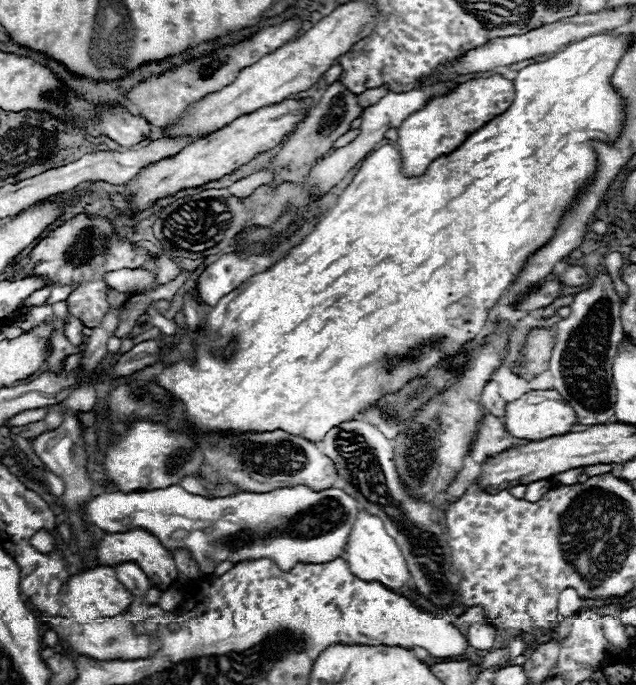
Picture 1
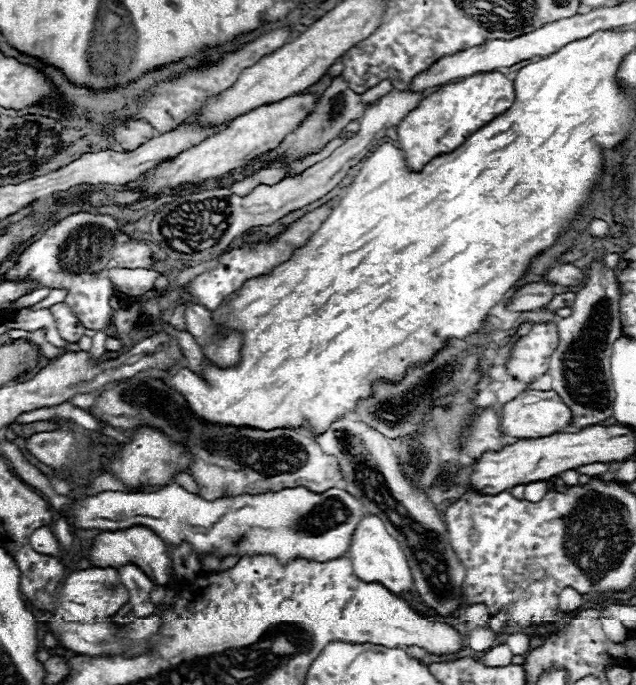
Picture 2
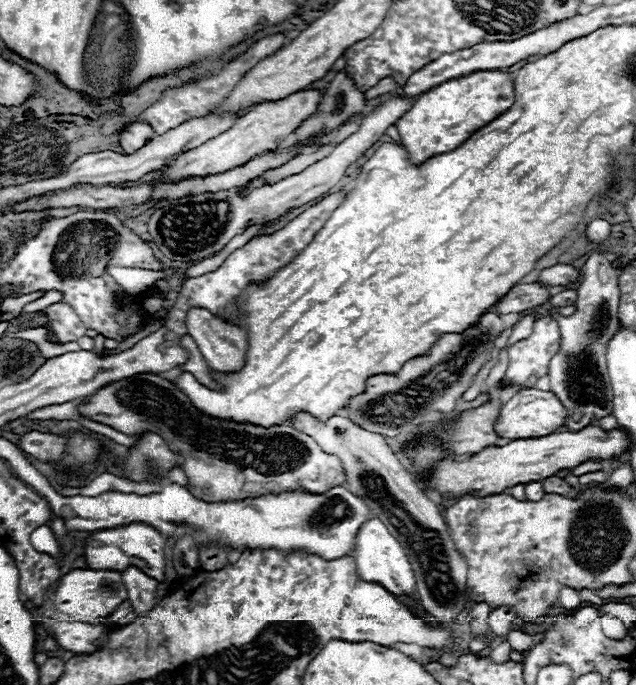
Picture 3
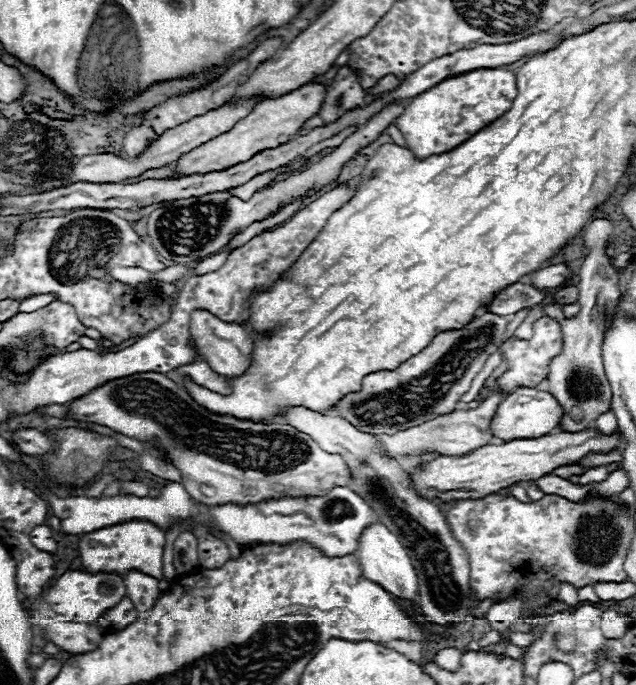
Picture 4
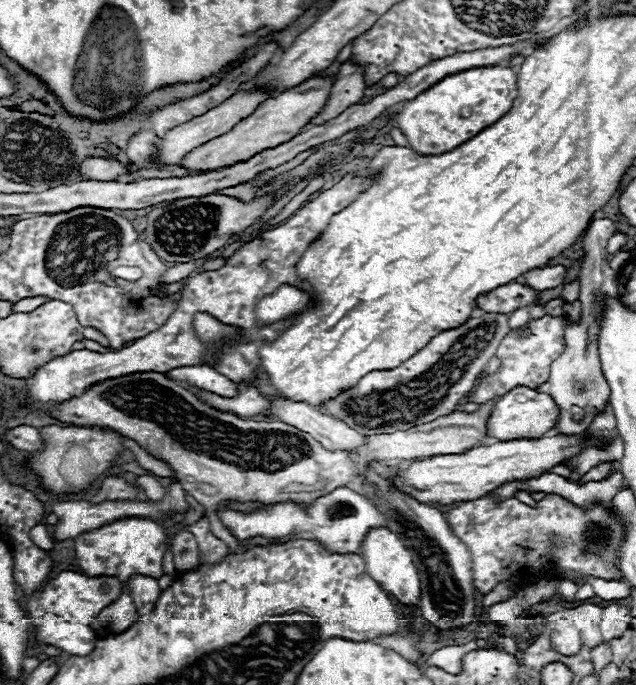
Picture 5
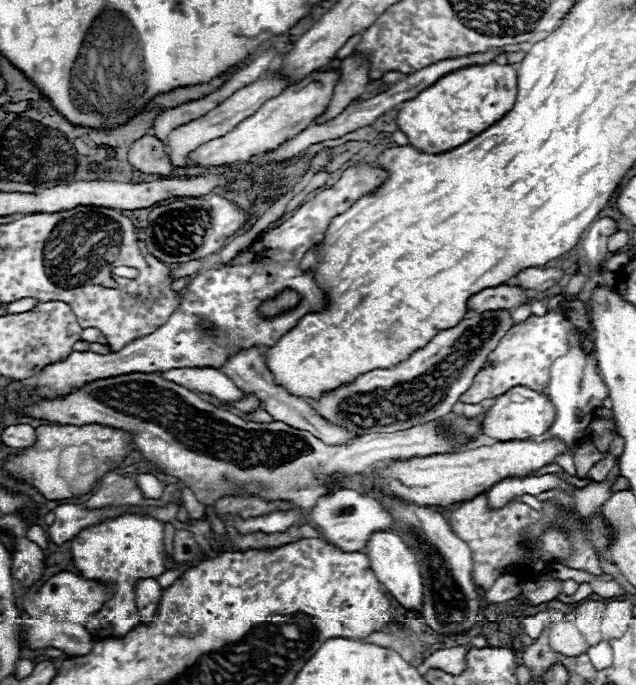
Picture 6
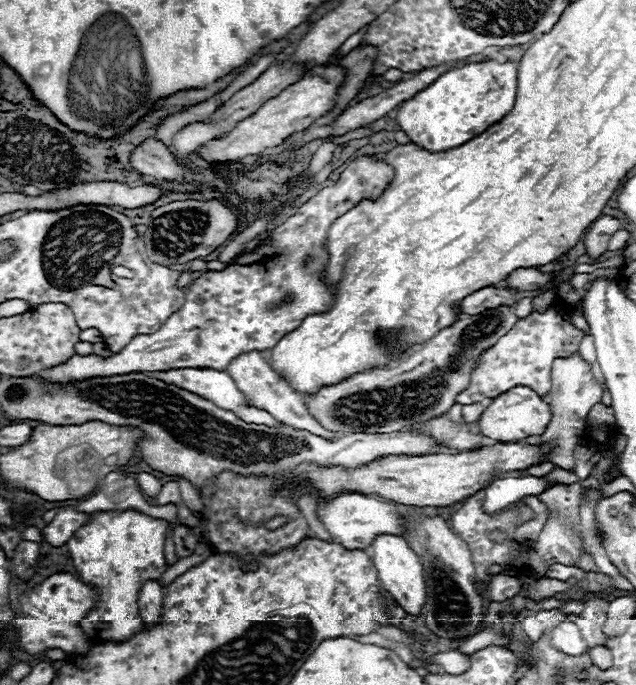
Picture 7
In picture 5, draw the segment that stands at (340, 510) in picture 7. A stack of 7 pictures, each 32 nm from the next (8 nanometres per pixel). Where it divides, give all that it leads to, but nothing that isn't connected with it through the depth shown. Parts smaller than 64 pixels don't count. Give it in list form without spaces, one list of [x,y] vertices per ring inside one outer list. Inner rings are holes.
[[[334,488],[330,494],[316,498],[310,506],[292,502],[292,500],[284,500],[284,502],[276,502],[276,504],[268,504],[264,510],[258,512],[240,512],[240,510],[232,510],[232,508],[218,508],[216,516],[220,518],[220,522],[224,524],[226,530],[230,530],[234,534],[236,540],[248,540],[248,538],[286,538],[292,534],[302,534],[302,532],[310,532],[312,540],[320,542],[328,552],[336,552],[336,554],[350,554],[350,552],[358,552],[366,532],[378,524],[386,526],[384,516],[374,508],[374,504],[370,504],[370,500],[366,500],[364,496],[356,494],[350,488]]]

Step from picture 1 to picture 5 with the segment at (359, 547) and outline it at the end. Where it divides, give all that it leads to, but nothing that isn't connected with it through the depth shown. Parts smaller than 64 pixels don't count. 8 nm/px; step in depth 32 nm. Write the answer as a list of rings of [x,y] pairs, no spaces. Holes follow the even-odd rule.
[[[376,526],[376,528],[368,530],[368,534],[366,534],[366,538],[364,538],[358,554],[366,562],[366,574],[370,574],[386,592],[390,592],[392,596],[396,596],[404,604],[418,604],[418,600],[420,600],[418,570],[416,570],[416,566],[412,562],[410,552],[398,540],[398,536],[394,536],[388,528]]]

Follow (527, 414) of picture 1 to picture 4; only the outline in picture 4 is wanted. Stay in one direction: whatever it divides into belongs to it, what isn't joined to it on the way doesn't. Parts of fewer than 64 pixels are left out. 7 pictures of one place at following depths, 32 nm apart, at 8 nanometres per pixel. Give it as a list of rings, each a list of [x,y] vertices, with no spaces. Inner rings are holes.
[[[516,388],[500,406],[494,416],[494,436],[502,440],[518,440],[518,436],[546,436],[560,426],[564,416],[562,406],[550,392],[536,388]]]

